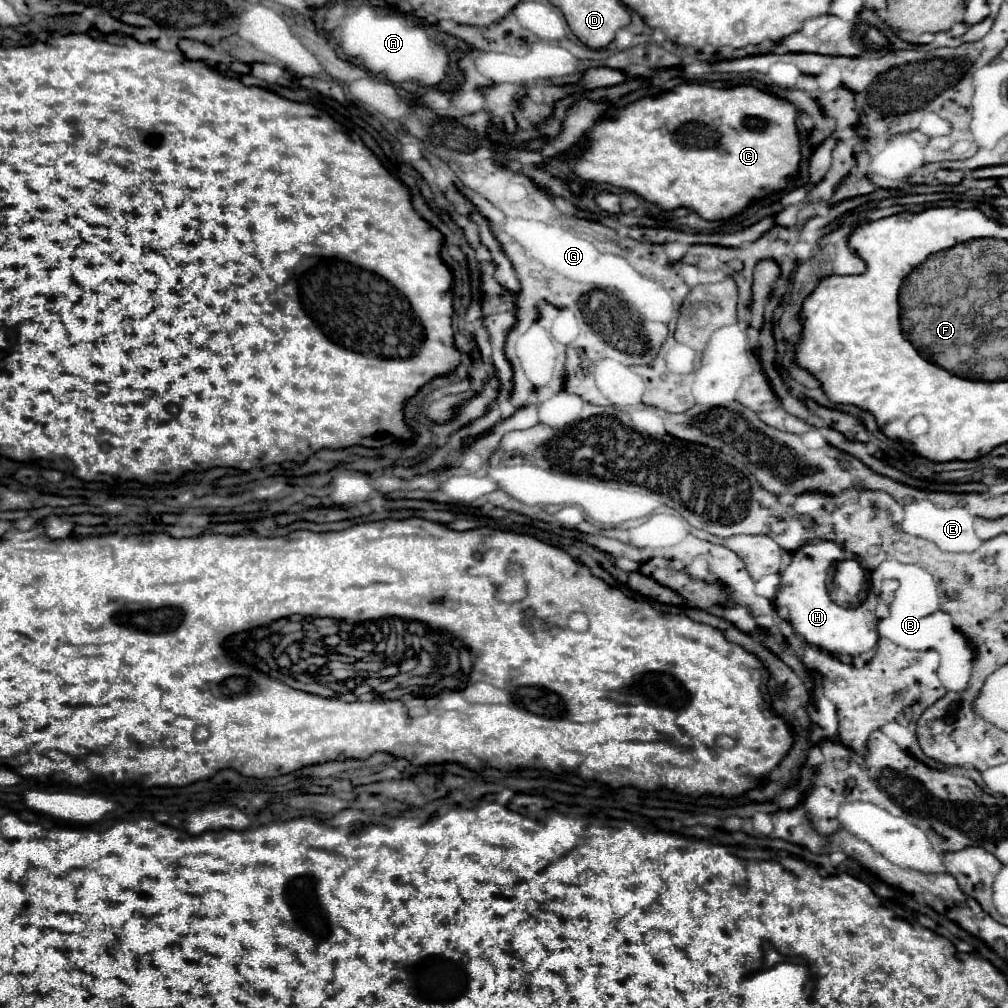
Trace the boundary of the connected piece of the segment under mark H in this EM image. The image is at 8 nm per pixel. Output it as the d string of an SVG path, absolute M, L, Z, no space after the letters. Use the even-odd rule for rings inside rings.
M820 541L816 545L800 547L792 563L780 573L782 589L776 597L778 607L786 607L790 613L790 623L794 631L804 637L810 645L832 653L832 655L860 655L870 651L878 643L878 617L876 617L876 595L868 593L864 607L838 607L826 589L826 573L832 563L844 561L844 549L834 541Z

